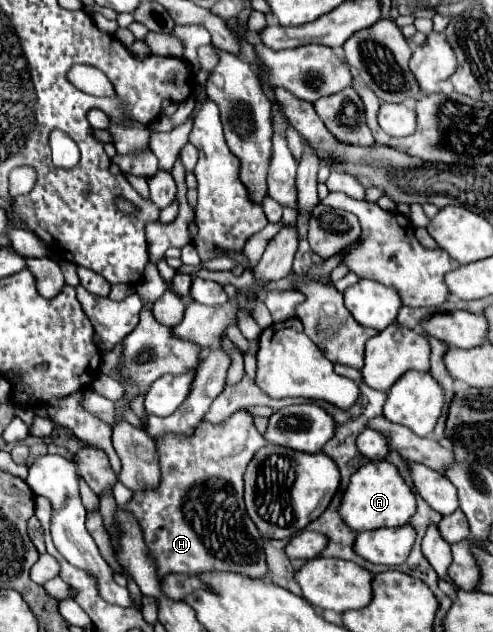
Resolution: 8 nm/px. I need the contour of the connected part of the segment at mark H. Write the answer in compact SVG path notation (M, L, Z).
M246 410L230 416L222 428L200 422L192 438L166 436L158 440L162 482L156 490L134 492L132 500L122 506L134 514L144 530L146 544L152 558L158 564L158 576L164 578L168 572L236 572L248 578L262 578L266 574L266 556L258 528L250 520L244 508L244 486L242 476L254 454L266 444L264 436L254 428L254 416Z

